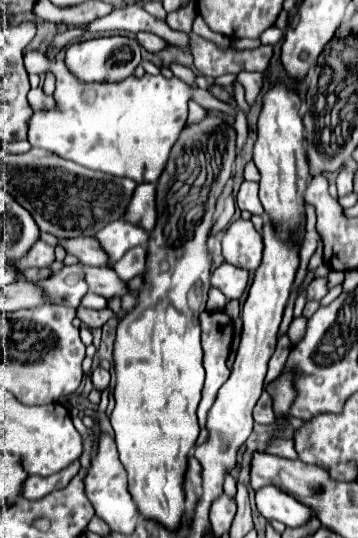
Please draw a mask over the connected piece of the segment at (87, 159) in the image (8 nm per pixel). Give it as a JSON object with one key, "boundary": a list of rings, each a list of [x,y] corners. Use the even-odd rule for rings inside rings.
{"boundary":[[[30,50],[23,59],[28,74],[53,73],[56,76],[56,106],[52,110],[34,112],[32,120],[28,120],[28,142],[32,148],[48,150],[90,170],[132,178],[140,186],[136,186],[136,192],[128,202],[124,220],[150,232],[156,222],[154,184],[142,182],[156,182],[160,178],[168,152],[187,120],[188,100],[194,98],[204,107],[204,100],[210,98],[208,92],[200,88],[195,90],[178,78],[164,78],[160,74],[144,74],[142,78],[130,76],[116,84],[84,84],[68,72],[62,60],[51,61],[42,50]]]}

